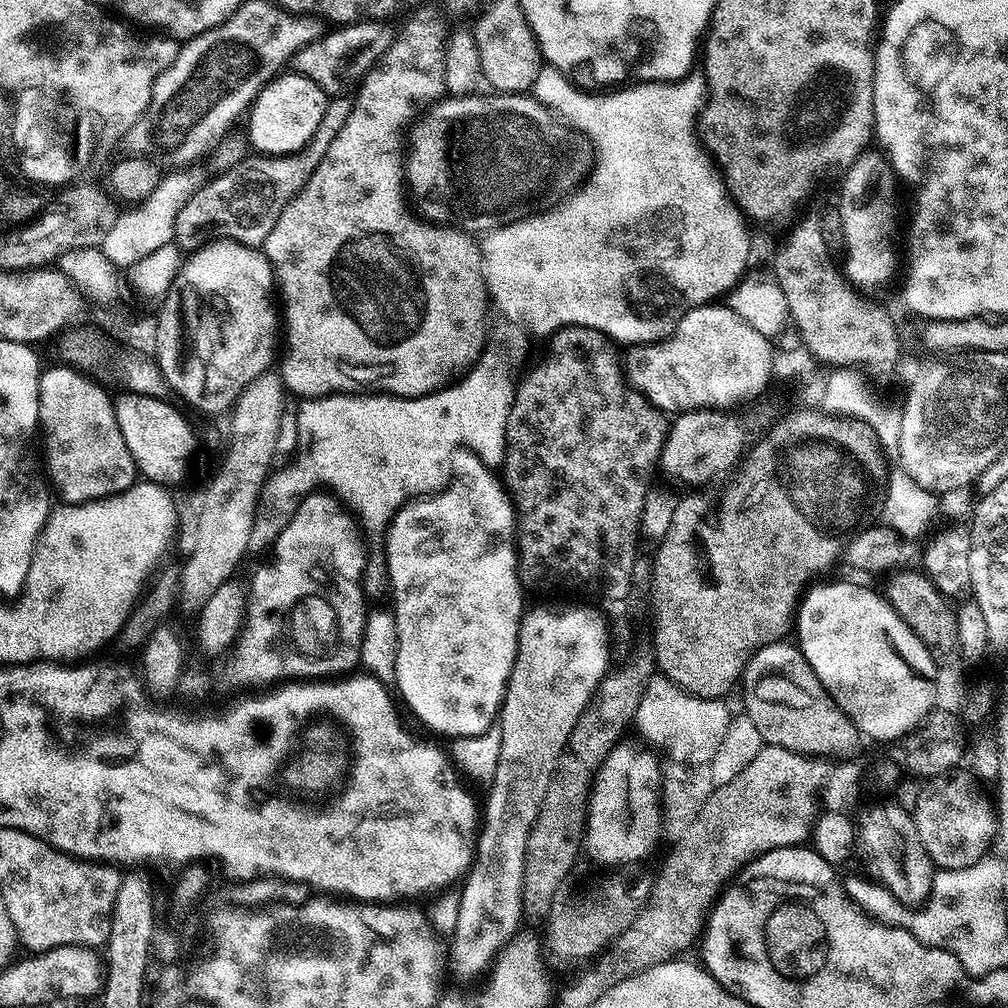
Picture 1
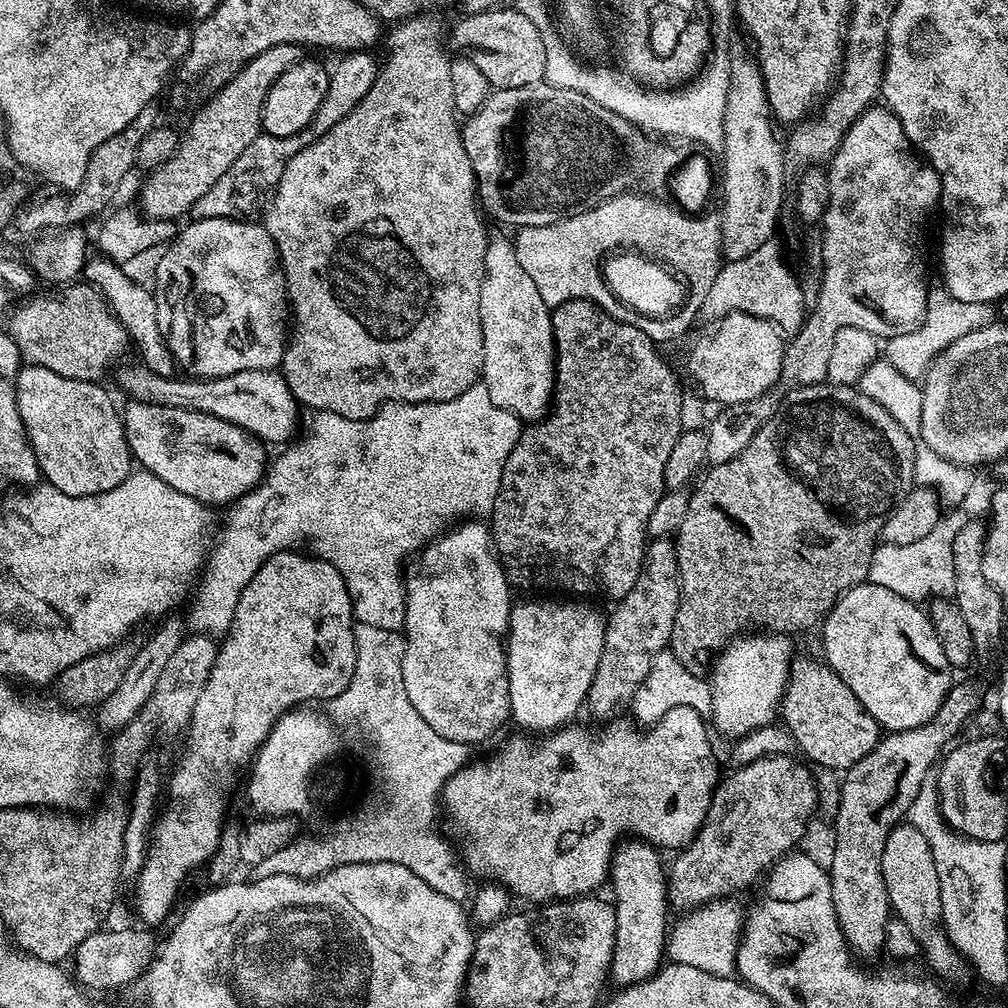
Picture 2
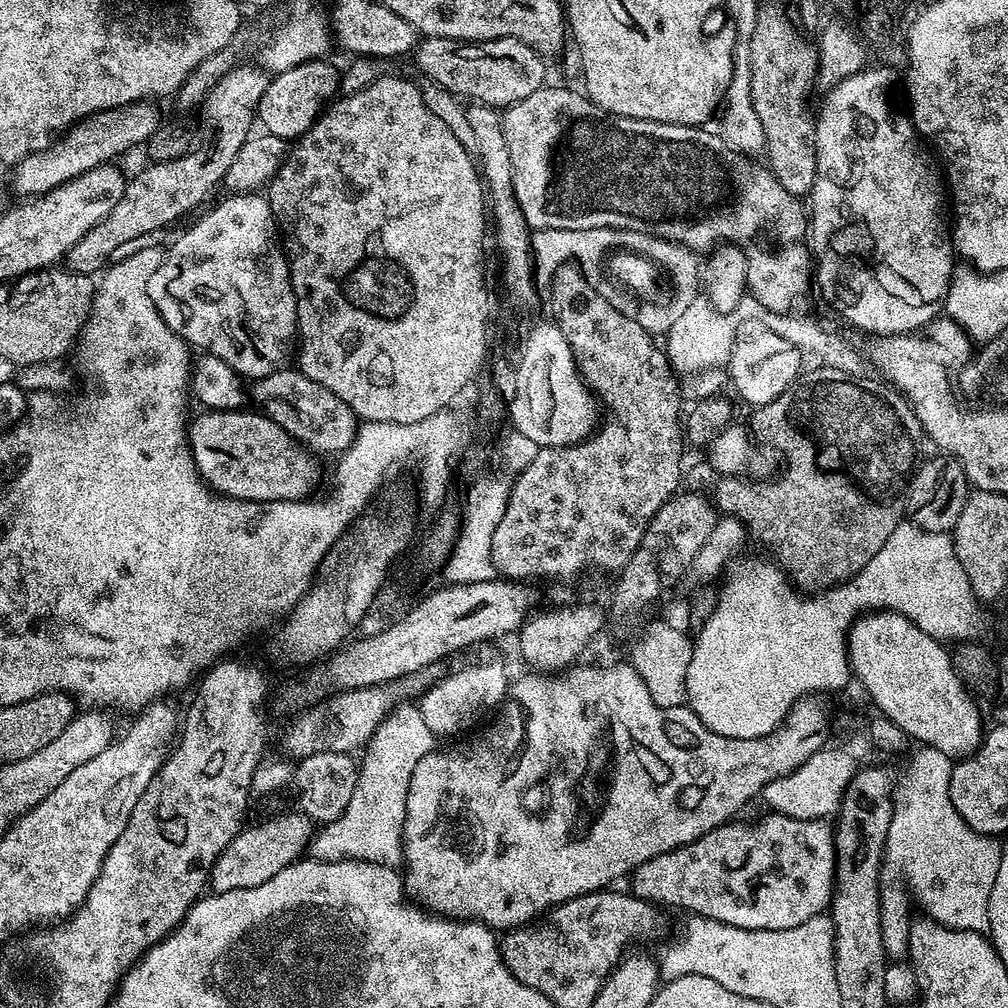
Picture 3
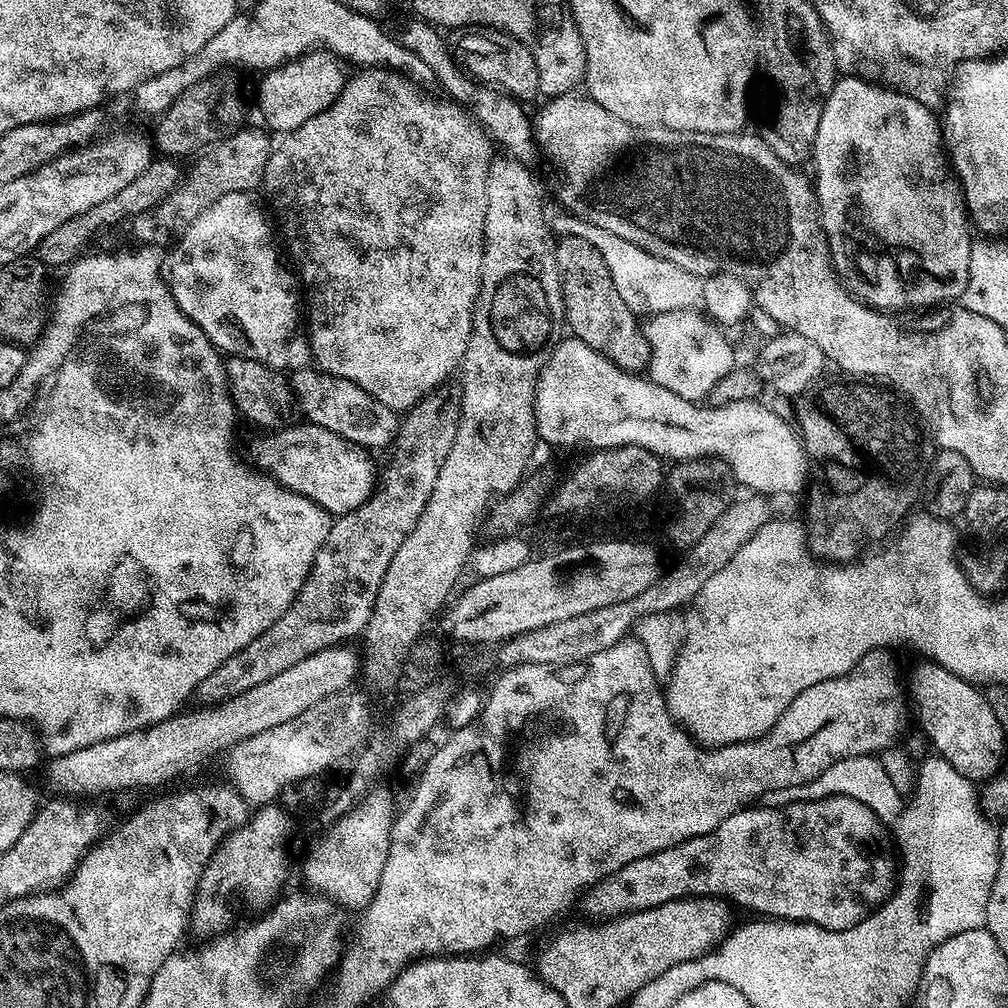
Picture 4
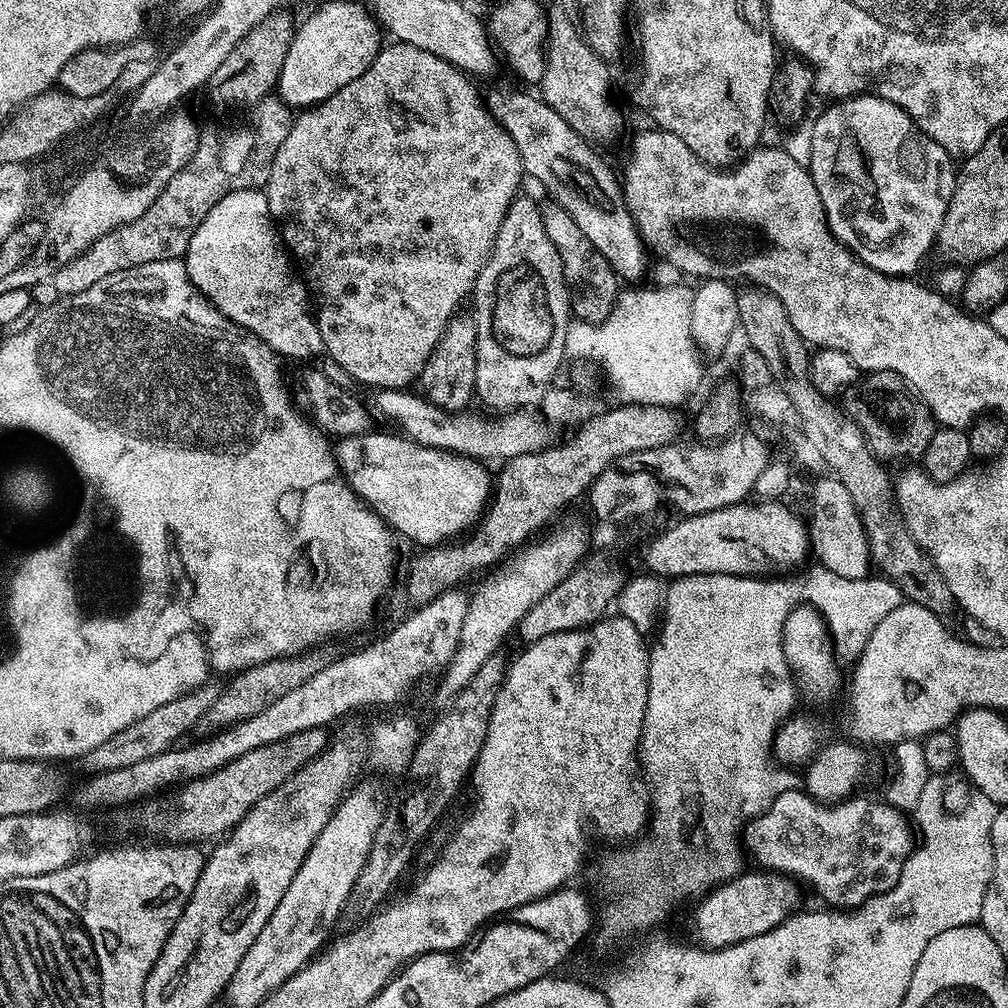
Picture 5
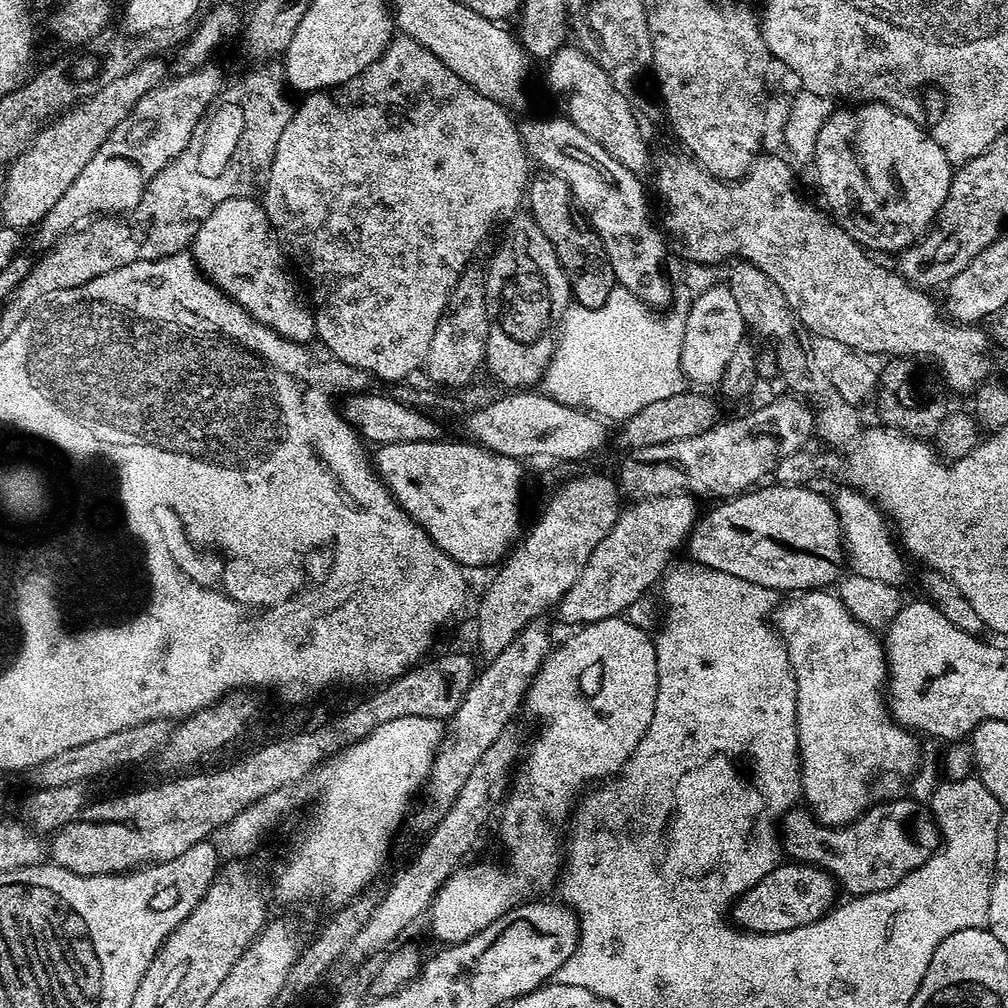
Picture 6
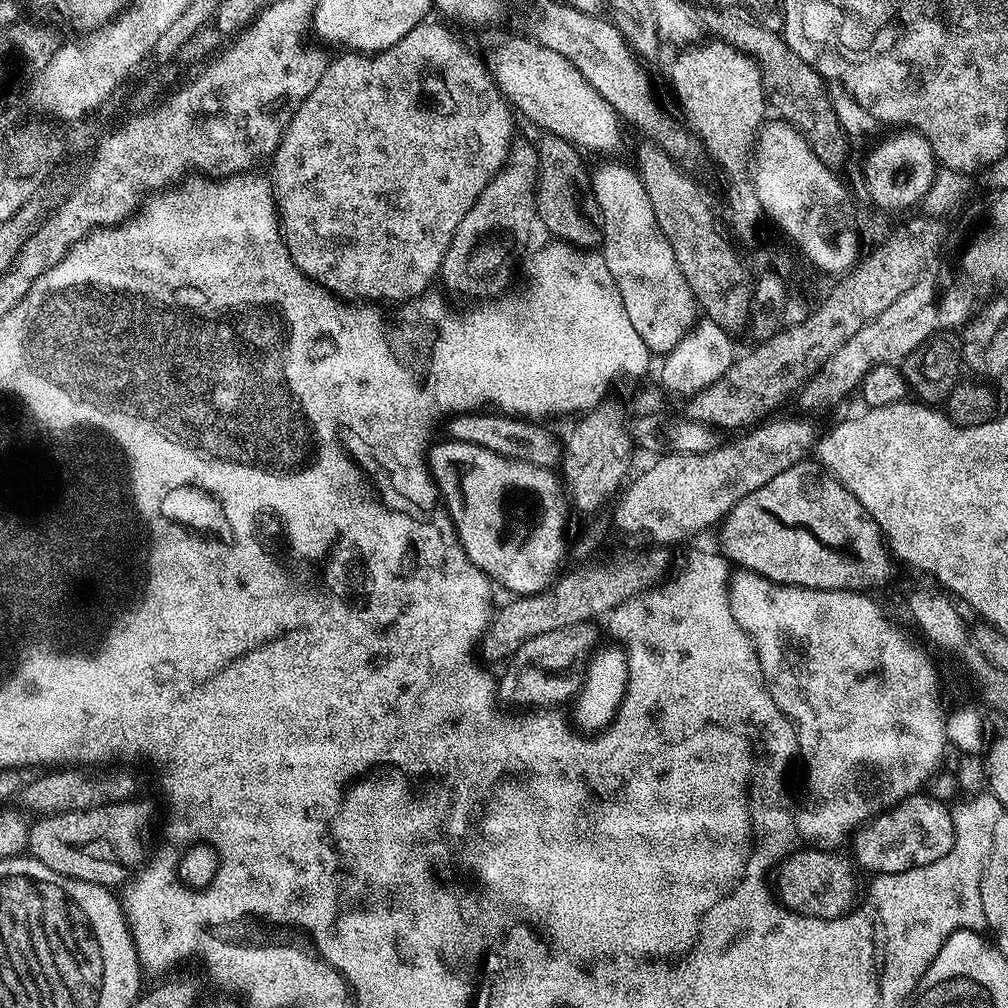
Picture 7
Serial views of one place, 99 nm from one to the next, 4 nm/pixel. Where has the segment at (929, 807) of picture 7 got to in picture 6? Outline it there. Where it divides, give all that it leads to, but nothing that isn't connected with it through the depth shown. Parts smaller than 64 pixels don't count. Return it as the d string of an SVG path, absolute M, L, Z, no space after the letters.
M893 799L891 802L874 804L867 808L861 816L857 816L850 824L839 826L825 826L812 815L811 812L800 806L793 806L785 811L782 817L782 848L788 852L793 861L801 864L814 864L826 871L837 881L841 889L849 893L849 897L865 896L871 892L894 886L907 872L913 872L922 866L925 860L932 856L940 847L940 829L932 819L931 811L924 810L920 816L920 808L912 800Z

